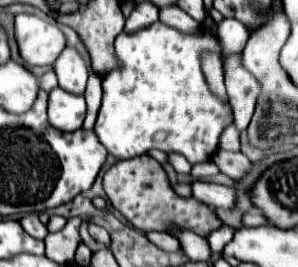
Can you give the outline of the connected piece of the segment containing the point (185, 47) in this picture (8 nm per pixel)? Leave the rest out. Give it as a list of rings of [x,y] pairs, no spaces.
[[[161,21],[151,23],[135,33],[119,33],[115,39],[115,53],[123,63],[121,69],[111,71],[103,77],[103,103],[99,109],[99,117],[95,123],[95,135],[109,155],[115,159],[131,159],[145,155],[151,149],[161,149],[165,153],[179,153],[191,165],[211,161],[215,151],[219,149],[221,135],[225,127],[233,123],[231,105],[219,99],[207,83],[207,77],[201,69],[203,53],[221,55],[221,45],[211,31],[199,33],[181,33],[175,27],[169,27]]]

